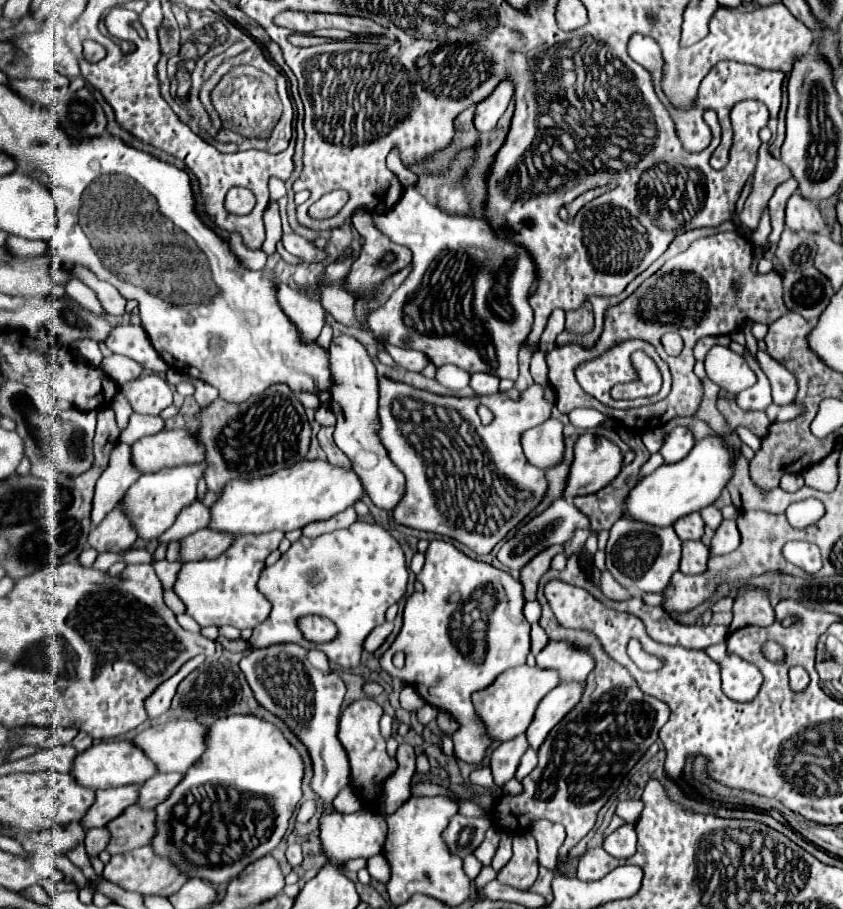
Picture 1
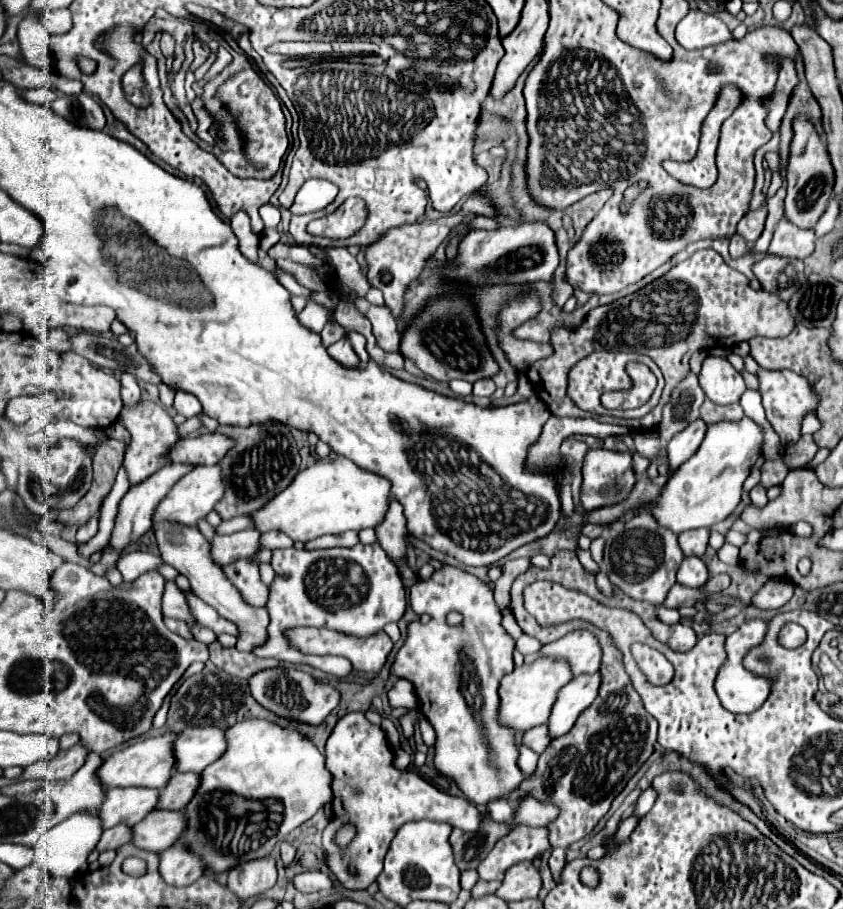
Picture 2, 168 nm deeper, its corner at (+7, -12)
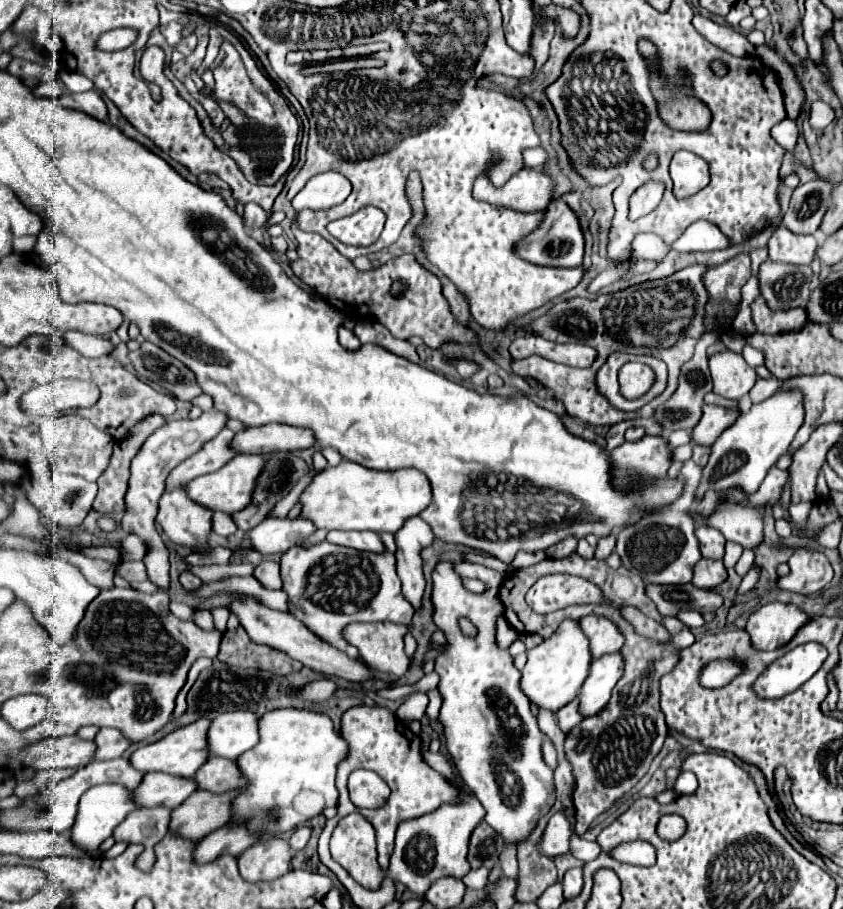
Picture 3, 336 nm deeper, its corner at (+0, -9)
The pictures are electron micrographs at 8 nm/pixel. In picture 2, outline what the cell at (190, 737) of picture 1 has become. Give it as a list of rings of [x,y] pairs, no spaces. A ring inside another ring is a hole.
[[[188,727],[174,745],[176,771],[202,773],[228,749],[226,731],[220,727]]]

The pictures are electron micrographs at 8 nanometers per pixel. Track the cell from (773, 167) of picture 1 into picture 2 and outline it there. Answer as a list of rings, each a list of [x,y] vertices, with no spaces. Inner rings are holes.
[[[732,237],[730,239],[730,257],[738,259],[746,253],[746,241],[742,237]]]

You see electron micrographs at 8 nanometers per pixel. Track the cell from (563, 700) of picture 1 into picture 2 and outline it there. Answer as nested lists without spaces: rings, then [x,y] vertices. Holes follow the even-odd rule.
[[[600,671],[592,675],[582,673],[572,677],[572,681],[564,685],[564,689],[560,689],[560,701],[556,701],[556,705],[552,707],[552,717],[548,719],[552,737],[560,737],[568,733],[576,723],[578,715],[594,703],[598,695],[600,679],[602,679]]]

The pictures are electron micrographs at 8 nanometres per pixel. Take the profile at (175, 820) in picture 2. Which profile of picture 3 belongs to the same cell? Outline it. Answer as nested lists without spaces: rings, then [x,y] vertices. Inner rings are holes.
[[[197,790],[187,798],[187,802],[179,804],[171,810],[171,822],[167,832],[179,834],[187,840],[201,840],[211,830],[221,828],[229,820],[229,802],[233,794],[209,794]]]

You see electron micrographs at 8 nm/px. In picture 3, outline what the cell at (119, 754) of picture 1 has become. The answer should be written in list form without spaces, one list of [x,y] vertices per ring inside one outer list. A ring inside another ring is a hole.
[[[207,718],[195,720],[189,726],[177,728],[175,732],[167,734],[165,738],[137,748],[129,756],[131,766],[135,766],[135,770],[143,770],[143,772],[165,772],[165,774],[179,774],[181,778],[191,778],[197,772],[197,768],[207,760],[207,728],[209,728]]]

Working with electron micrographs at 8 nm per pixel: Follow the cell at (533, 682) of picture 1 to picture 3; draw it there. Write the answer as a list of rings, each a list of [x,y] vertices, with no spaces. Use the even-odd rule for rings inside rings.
[[[563,620],[563,624],[551,638],[527,652],[527,664],[521,672],[521,690],[533,706],[557,712],[561,706],[577,698],[591,660],[593,658],[589,652],[589,642],[579,630],[579,622]]]

